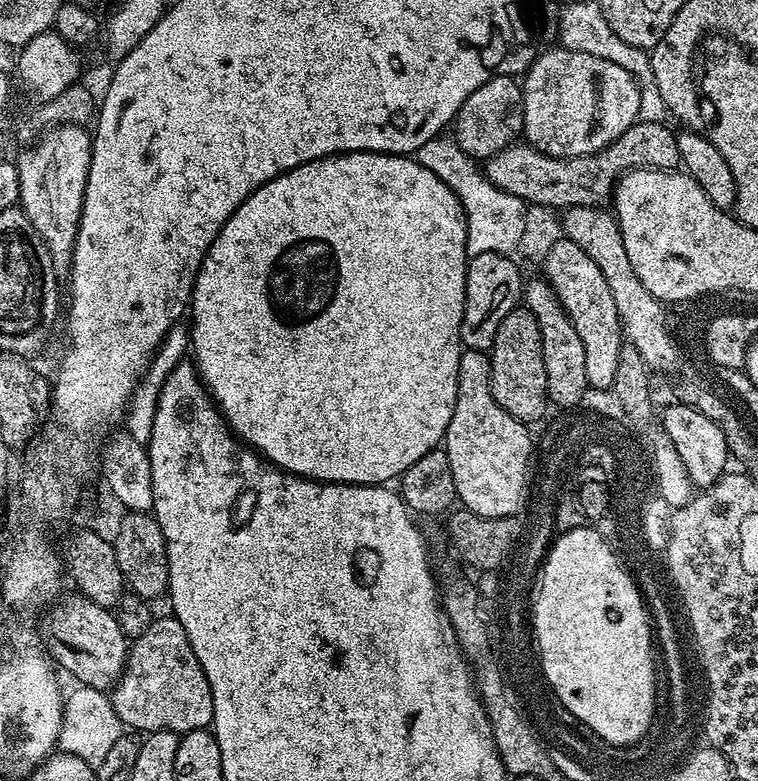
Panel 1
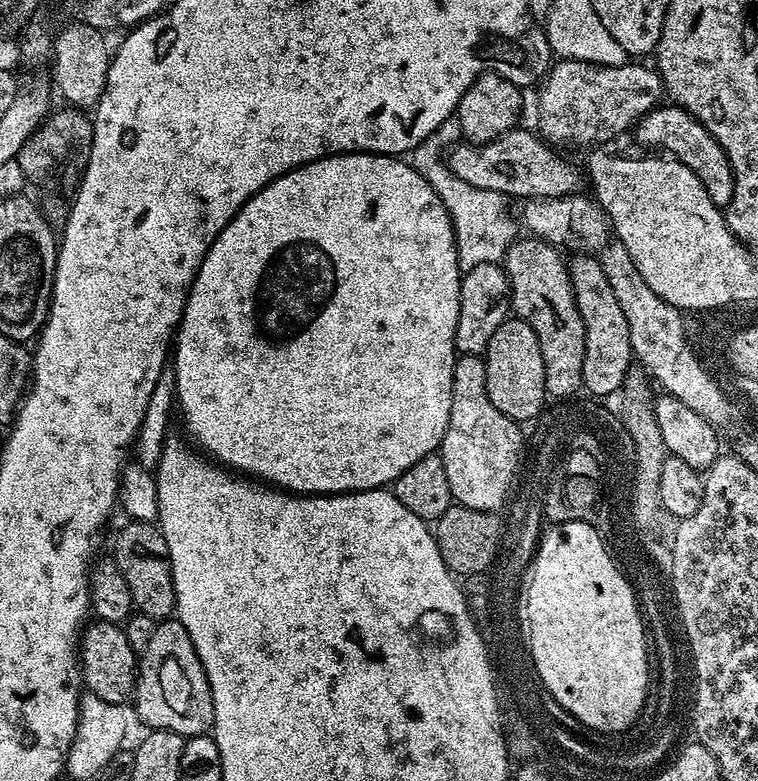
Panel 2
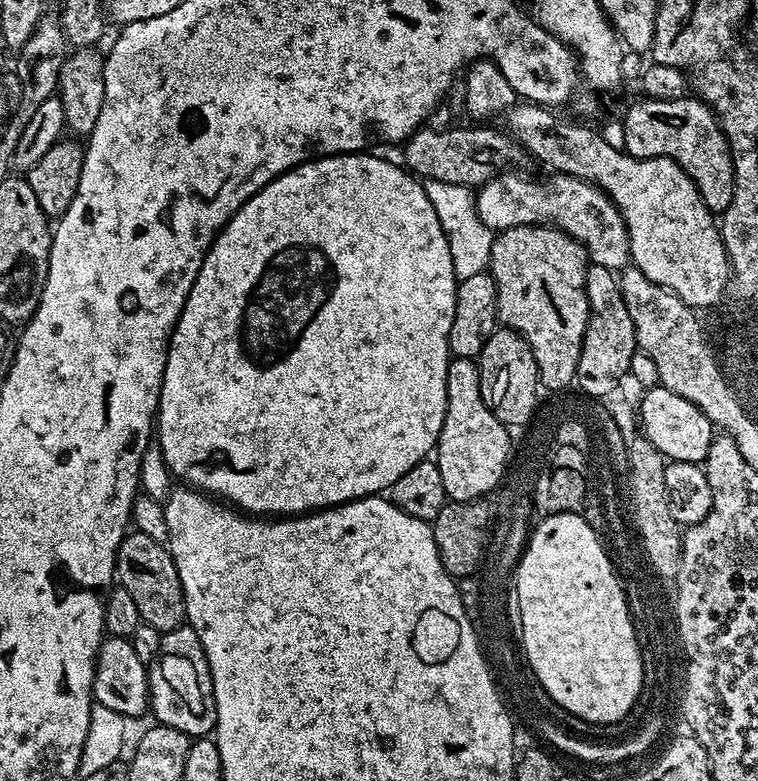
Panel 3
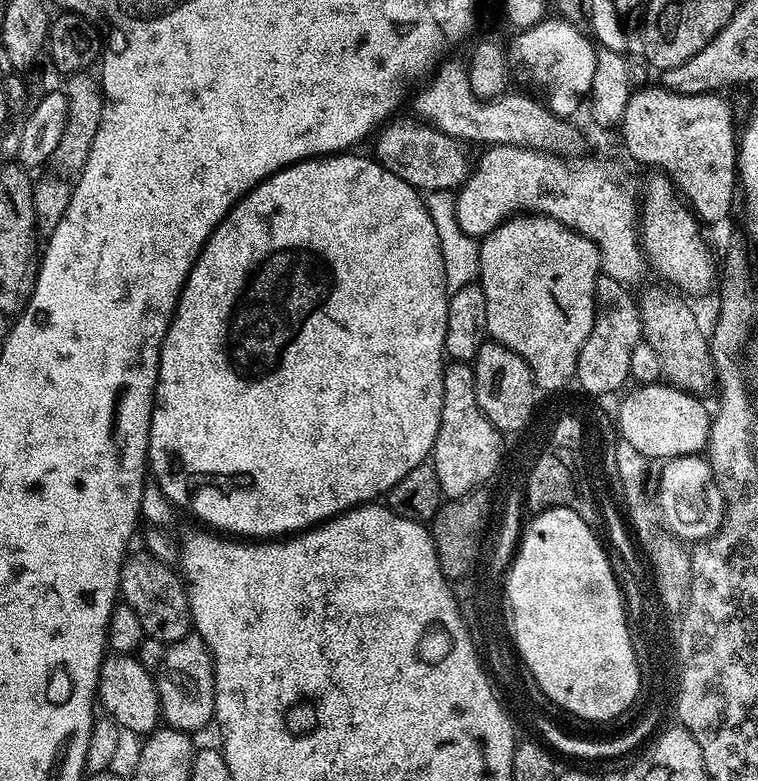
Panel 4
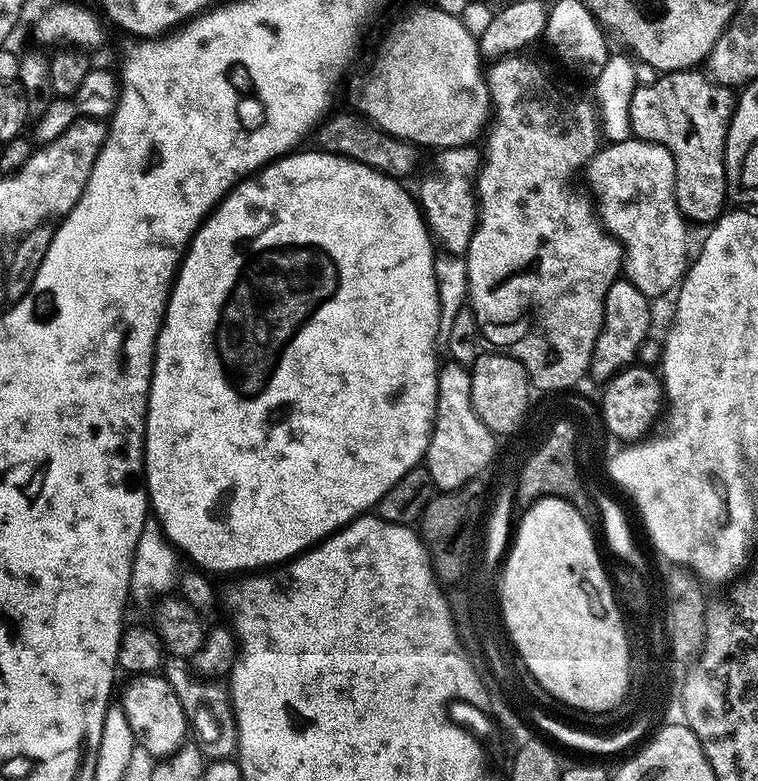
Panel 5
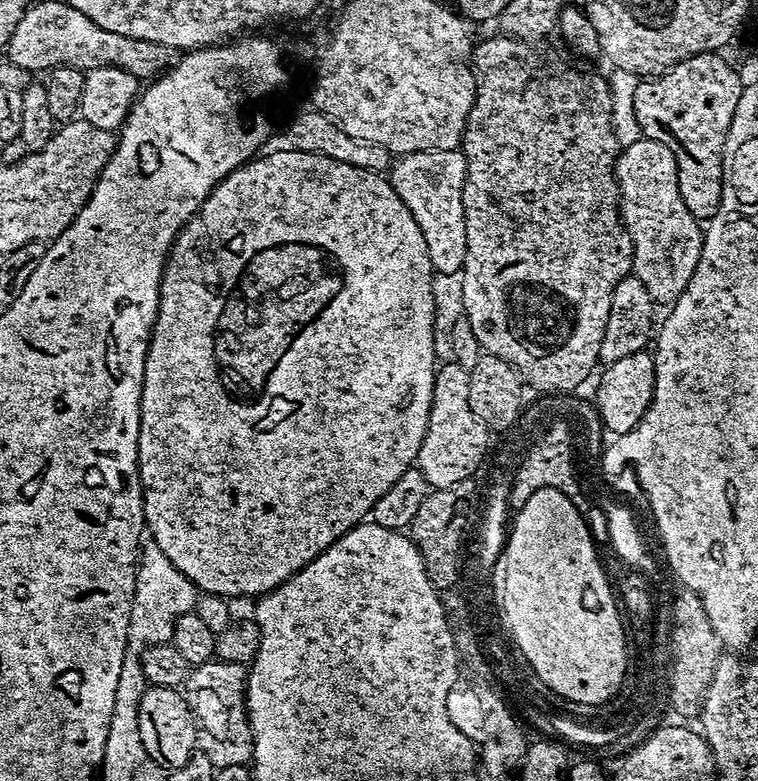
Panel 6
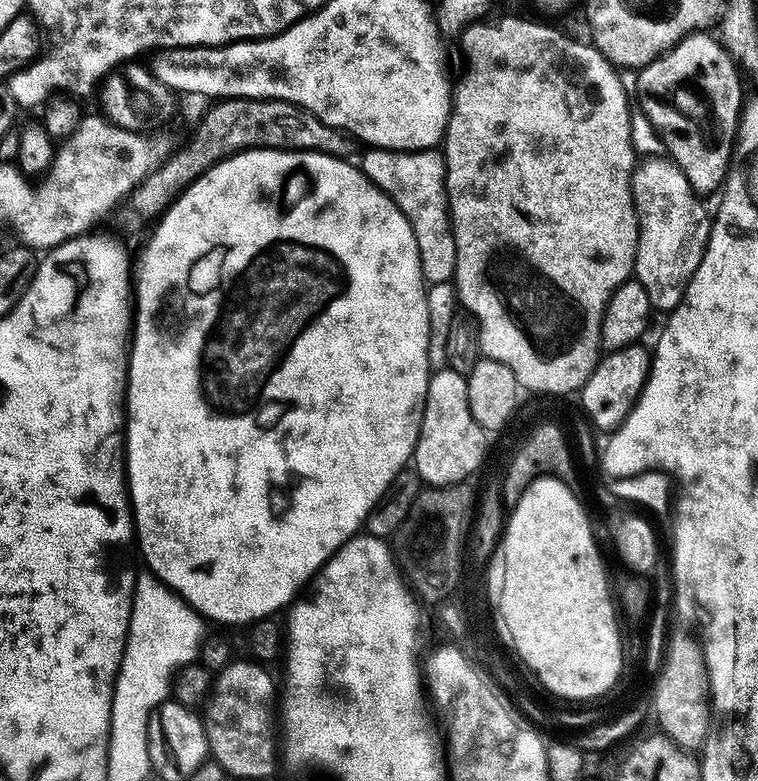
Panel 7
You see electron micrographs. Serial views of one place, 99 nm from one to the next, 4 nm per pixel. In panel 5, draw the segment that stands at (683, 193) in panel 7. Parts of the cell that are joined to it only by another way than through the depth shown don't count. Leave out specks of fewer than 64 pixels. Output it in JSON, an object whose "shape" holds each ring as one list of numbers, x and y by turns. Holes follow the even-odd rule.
{"shape":[[635,138,605,143,588,161,587,172,588,188,596,195,594,204,598,209,598,219,624,249,623,275,631,284,638,286,644,296,651,298,669,295,684,279,690,267,689,225,676,204,676,167,670,150,661,144]]}

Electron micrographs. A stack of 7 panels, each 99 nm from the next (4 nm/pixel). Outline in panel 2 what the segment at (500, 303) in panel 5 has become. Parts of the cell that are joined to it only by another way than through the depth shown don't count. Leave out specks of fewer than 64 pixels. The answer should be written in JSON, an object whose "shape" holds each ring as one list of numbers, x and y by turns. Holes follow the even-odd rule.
{"shape":[[539,238,517,239,508,248,507,255,502,261,502,267,508,273,512,298,510,308,519,319,525,320,538,334,538,342,542,346,542,362,546,366,546,390,552,398,572,398,584,387,582,378,582,362,586,354,586,338,584,323,578,314,578,306,574,302,572,283,568,277,568,266,565,257,560,257,561,249,547,240]]}

